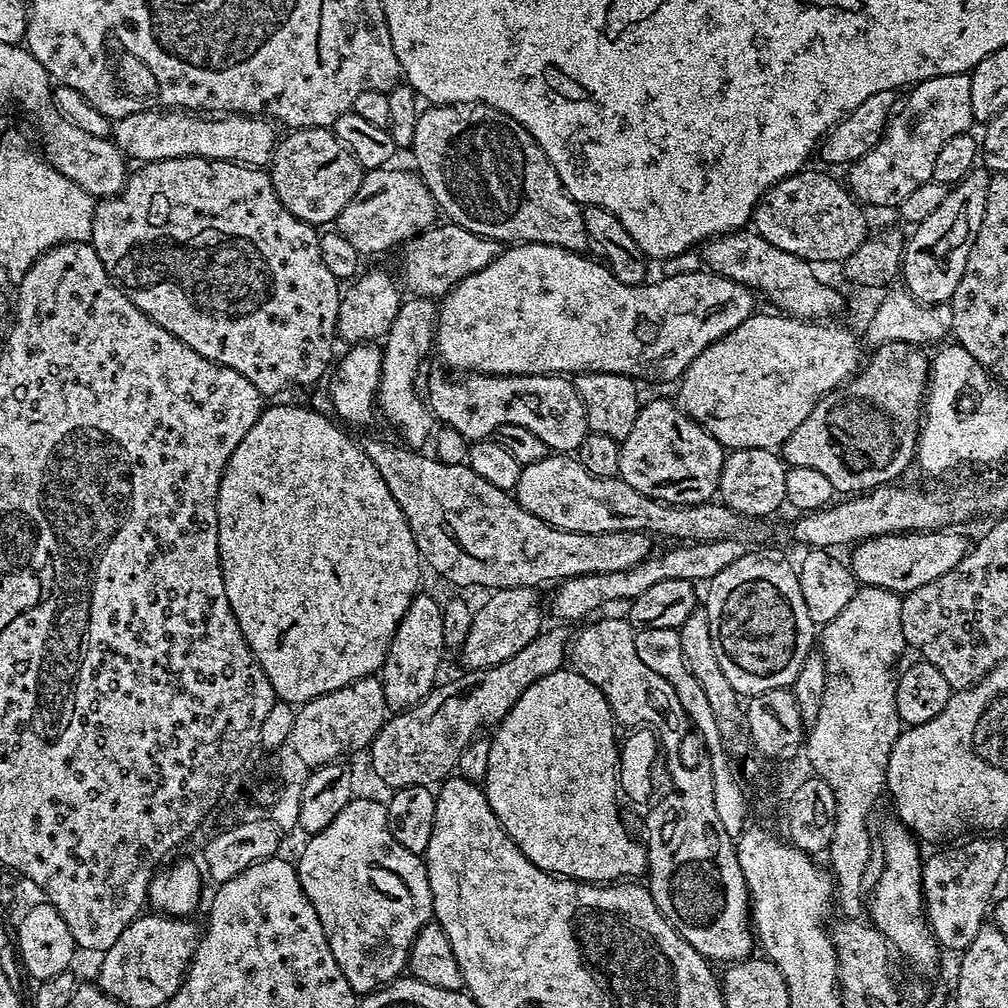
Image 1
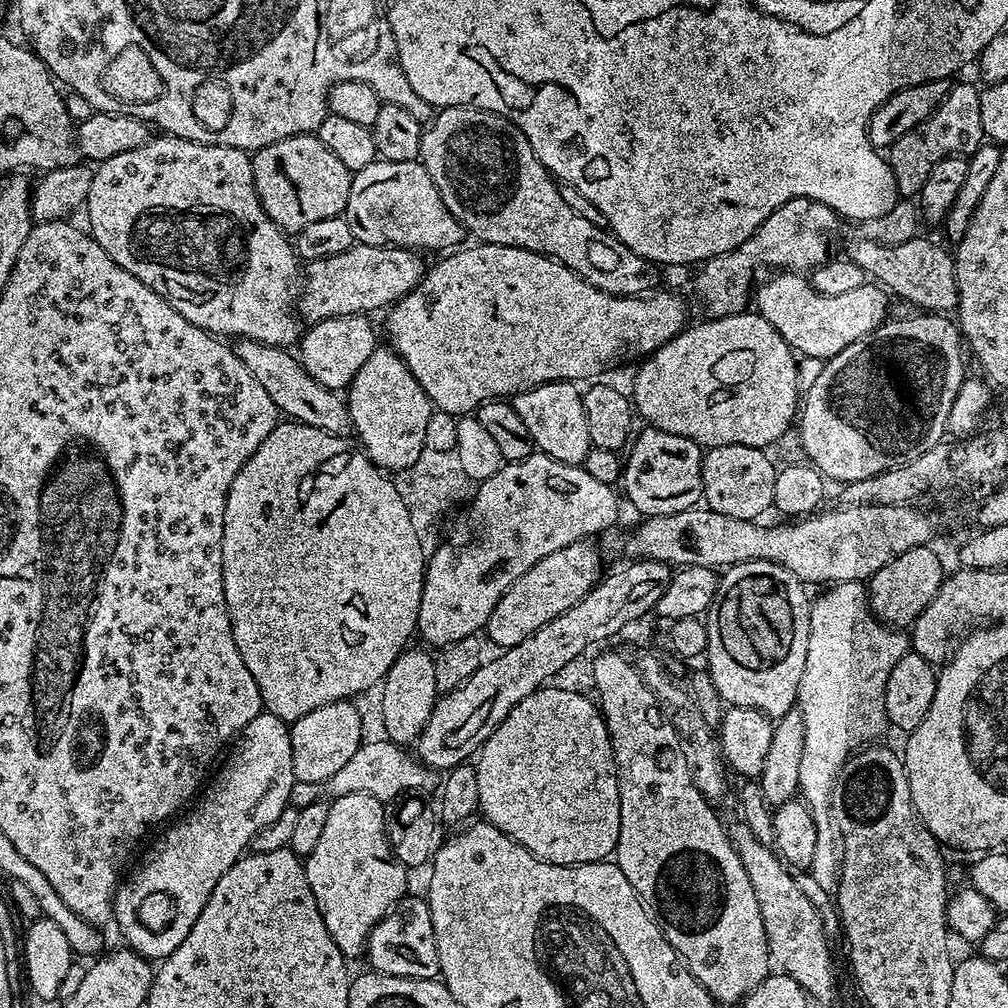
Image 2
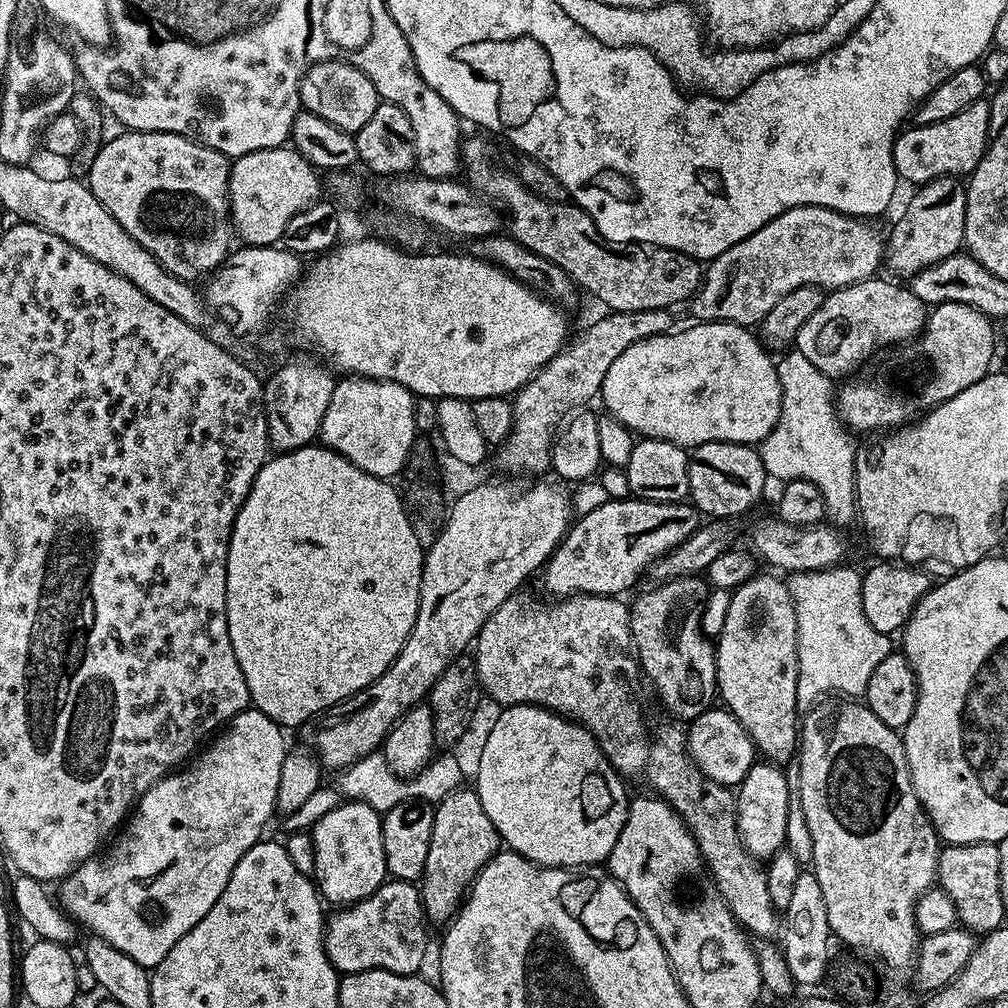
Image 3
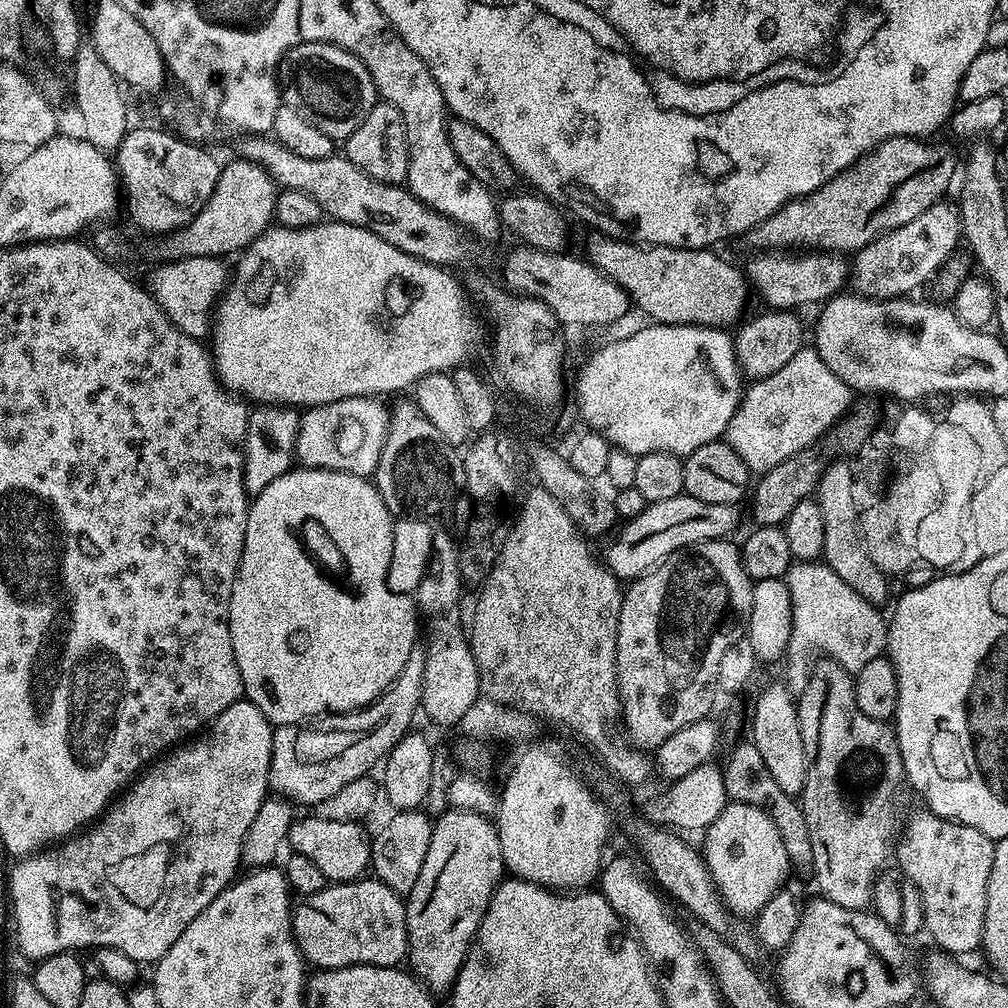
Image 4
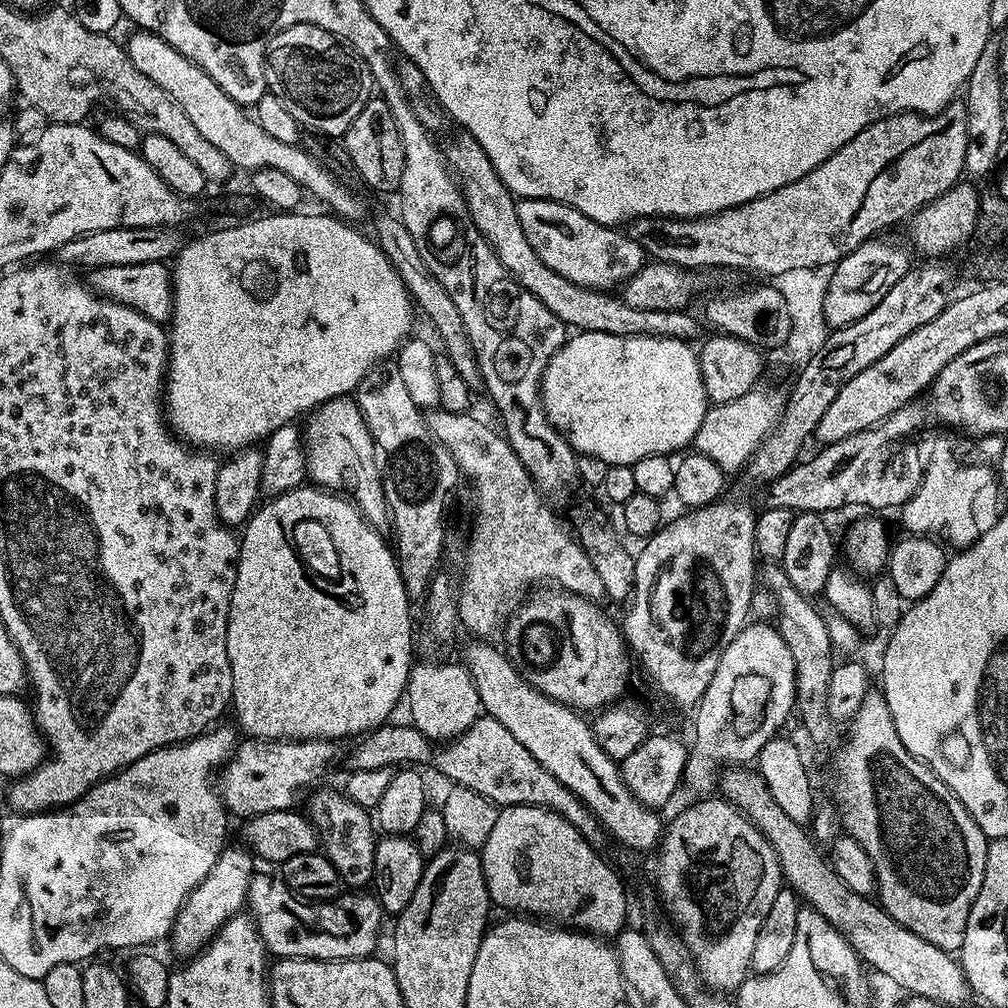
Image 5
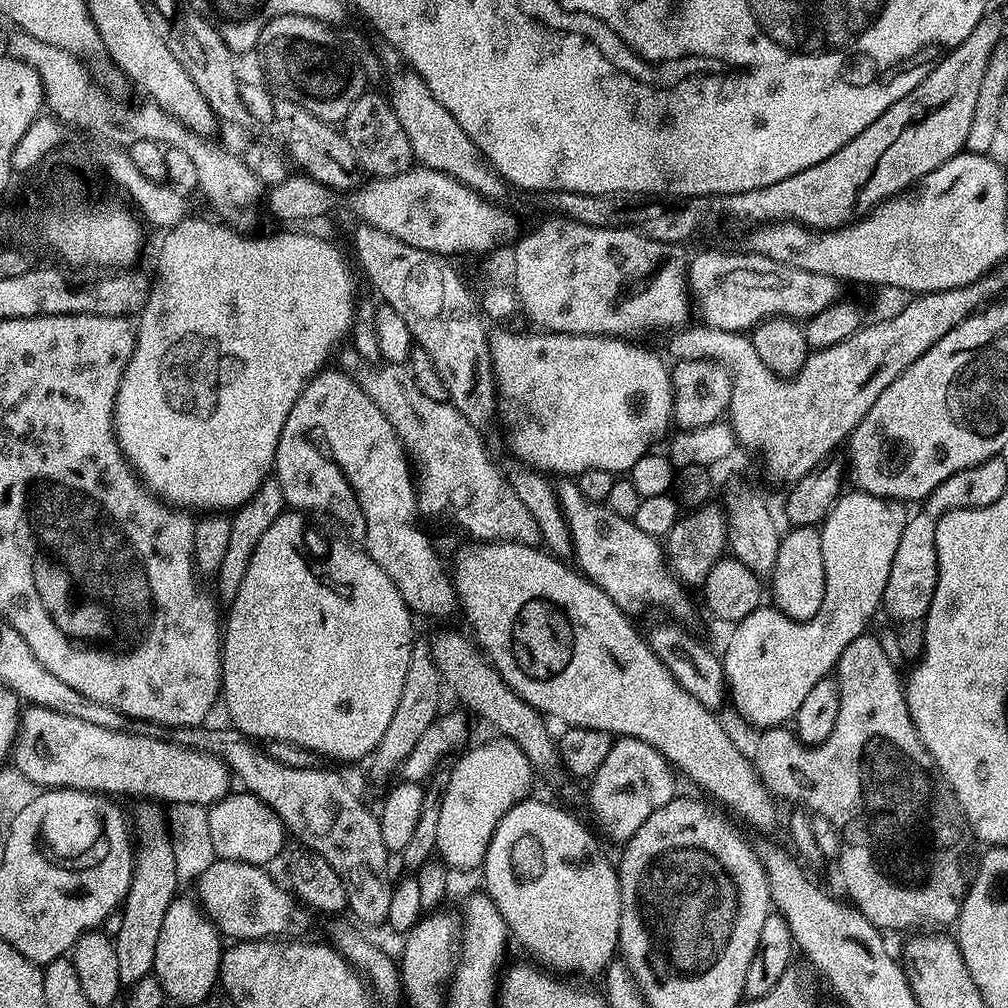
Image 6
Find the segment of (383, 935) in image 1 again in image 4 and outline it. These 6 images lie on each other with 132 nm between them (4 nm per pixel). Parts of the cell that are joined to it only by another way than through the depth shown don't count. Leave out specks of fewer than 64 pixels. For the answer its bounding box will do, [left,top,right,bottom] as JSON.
[287,814,372,882]

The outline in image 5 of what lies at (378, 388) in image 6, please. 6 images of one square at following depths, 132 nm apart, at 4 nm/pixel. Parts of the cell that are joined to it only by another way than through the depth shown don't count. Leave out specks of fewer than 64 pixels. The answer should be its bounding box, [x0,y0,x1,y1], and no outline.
[427,410,605,638]

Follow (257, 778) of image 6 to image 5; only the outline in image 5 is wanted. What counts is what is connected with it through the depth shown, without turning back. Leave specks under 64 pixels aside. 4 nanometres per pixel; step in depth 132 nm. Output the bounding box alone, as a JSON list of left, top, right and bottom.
[306,790,377,888]

